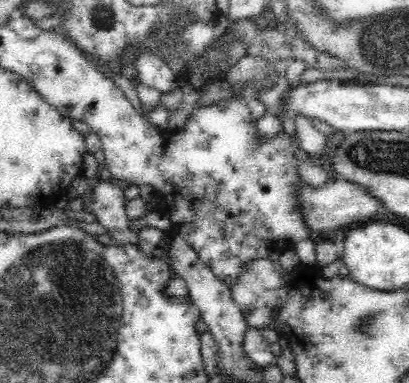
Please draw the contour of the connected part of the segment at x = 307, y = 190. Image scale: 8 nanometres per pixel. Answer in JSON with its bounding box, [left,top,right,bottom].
[299,179,382,230]

